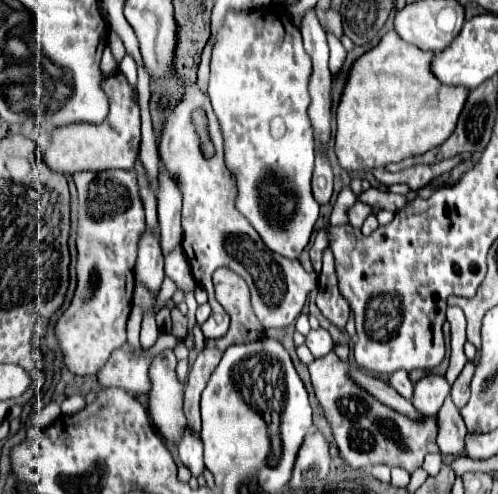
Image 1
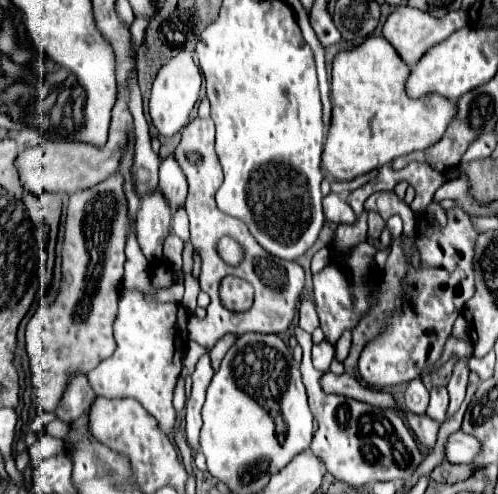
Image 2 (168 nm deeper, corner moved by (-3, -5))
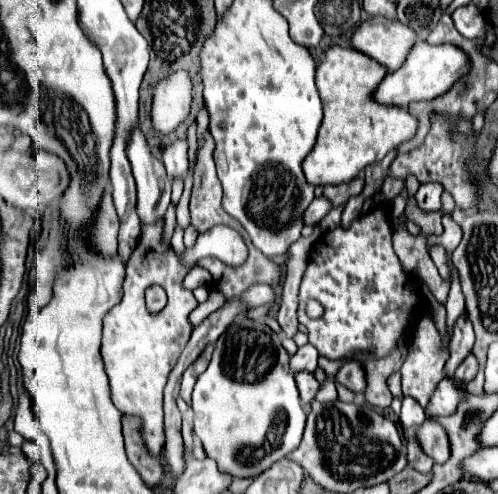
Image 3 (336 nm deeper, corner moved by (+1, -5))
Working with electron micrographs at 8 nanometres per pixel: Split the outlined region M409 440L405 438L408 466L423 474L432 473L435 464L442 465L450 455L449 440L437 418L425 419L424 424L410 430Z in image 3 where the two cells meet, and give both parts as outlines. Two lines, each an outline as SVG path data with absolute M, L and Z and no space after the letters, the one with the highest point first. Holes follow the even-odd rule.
M437 418L425 419L424 424L410 430L422 453L433 459L435 464L442 465L450 455L449 440Z
M409 435L409 440L405 438L405 443L407 447L407 463L408 466L415 468L417 472L423 474L432 473L433 467L435 465L433 459L422 453L420 447L418 447L417 440L414 440L412 435Z

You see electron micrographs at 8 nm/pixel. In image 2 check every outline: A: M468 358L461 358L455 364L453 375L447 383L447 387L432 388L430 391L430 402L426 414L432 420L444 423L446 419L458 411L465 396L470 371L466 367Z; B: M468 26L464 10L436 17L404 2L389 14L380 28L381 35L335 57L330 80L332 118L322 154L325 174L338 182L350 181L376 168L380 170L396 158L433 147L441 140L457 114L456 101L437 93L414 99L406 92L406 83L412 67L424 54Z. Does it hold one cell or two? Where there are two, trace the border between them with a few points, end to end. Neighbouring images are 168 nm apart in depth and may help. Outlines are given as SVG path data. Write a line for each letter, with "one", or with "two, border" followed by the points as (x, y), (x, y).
A: two, border (446, 387), (449, 400), (446, 407), (446, 418)
B: two, border (381, 36), (393, 46), (406, 63), (412, 66)

